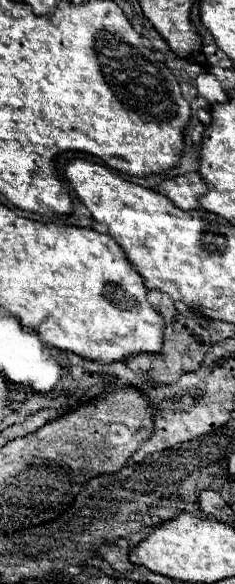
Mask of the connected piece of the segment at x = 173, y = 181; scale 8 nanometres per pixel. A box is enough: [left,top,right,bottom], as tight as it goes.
[161,174,207,212]

